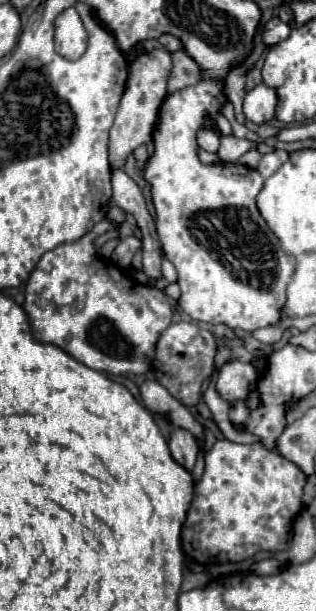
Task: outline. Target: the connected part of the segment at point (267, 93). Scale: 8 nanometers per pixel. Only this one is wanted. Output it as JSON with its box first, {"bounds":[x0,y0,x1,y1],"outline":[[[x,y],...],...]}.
{"bounds":[243,84,277,124],"outline":[[[259,84],[251,92],[245,94],[243,114],[253,124],[271,122],[275,116],[275,104],[277,104],[277,94],[265,84]]]}

